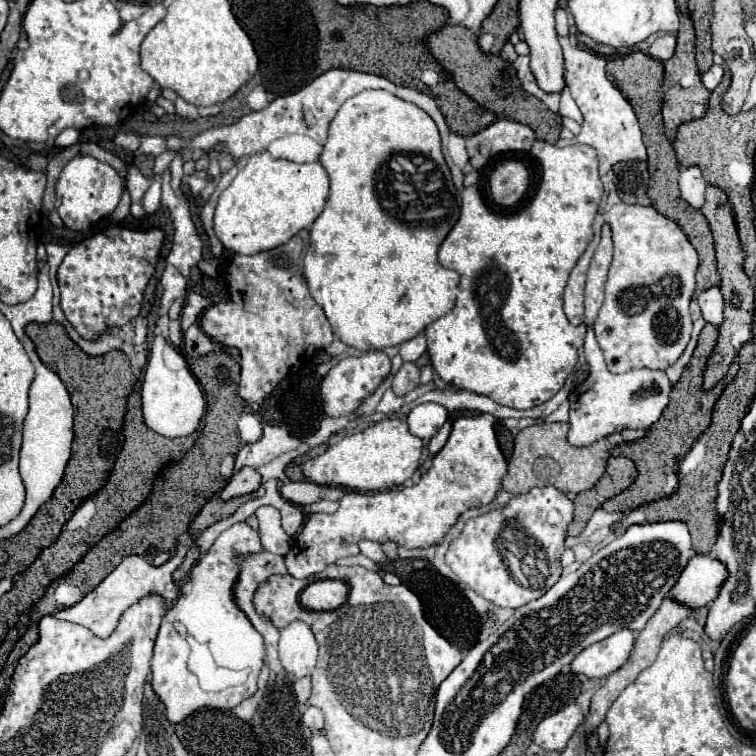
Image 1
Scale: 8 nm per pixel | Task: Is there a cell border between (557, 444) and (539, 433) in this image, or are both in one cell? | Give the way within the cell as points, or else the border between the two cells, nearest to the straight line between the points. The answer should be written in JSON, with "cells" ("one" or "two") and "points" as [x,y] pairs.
{"cells":"one","points":[[550,436]]}

